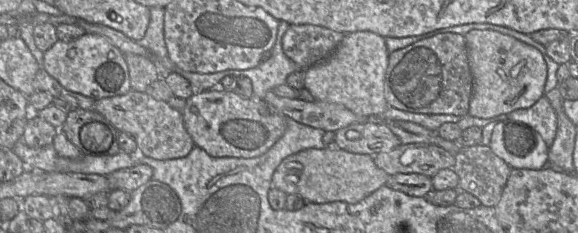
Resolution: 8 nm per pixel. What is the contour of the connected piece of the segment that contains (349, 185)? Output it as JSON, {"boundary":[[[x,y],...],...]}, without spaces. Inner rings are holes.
{"boundary":[[[333,146],[306,149],[284,158],[273,173],[271,188],[279,189],[287,195],[298,195],[306,202],[358,203],[386,185],[388,178],[389,174],[377,167],[371,155],[351,153]]]}

